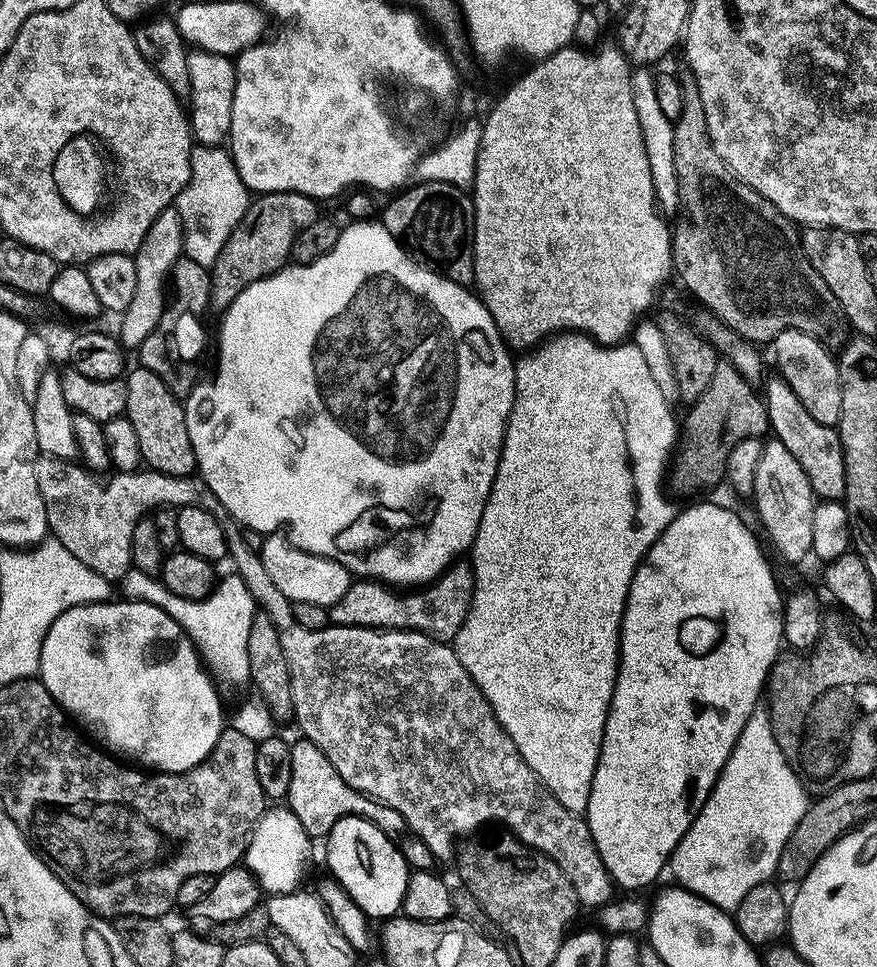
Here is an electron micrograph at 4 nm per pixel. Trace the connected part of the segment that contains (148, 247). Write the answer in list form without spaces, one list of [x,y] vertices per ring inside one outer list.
[[[172,210],[163,212],[149,230],[144,245],[134,256],[137,266],[137,289],[133,302],[122,313],[121,320],[124,321],[120,324],[120,332],[118,331],[118,339],[125,349],[139,350],[143,343],[165,323],[164,312],[166,316],[166,305],[170,300],[170,292],[169,289],[167,292],[164,287],[167,284],[169,287],[170,277],[173,275],[176,263],[182,259],[183,252],[184,238],[179,215]]]

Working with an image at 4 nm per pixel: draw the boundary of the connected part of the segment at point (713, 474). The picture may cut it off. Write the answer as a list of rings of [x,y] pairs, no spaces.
[[[731,362],[719,365],[702,399],[691,405],[692,414],[688,420],[688,441],[683,441],[684,468],[689,472],[692,484],[716,484],[725,479],[727,462],[731,452],[742,441],[752,437],[769,435],[767,403],[756,393],[757,389]]]

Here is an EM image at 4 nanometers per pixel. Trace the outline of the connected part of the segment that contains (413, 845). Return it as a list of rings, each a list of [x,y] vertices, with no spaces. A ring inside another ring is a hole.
[[[303,738],[297,739],[297,741],[291,745],[293,781],[290,784],[286,804],[298,818],[298,822],[302,822],[302,826],[308,831],[309,836],[326,838],[332,833],[339,820],[344,820],[348,816],[363,816],[374,826],[378,826],[378,830],[382,830],[382,834],[386,834],[386,838],[390,838],[390,842],[394,842],[394,846],[404,856],[404,861],[408,864],[409,869],[430,872],[437,867],[438,861],[430,854],[430,850],[424,845],[422,838],[418,838],[418,834],[414,834],[414,830],[410,830],[410,822],[406,822],[406,818],[402,818],[402,814],[398,814],[398,810],[390,810],[390,806],[380,804],[377,800],[372,800],[368,796],[363,796],[358,790],[354,790],[342,778],[342,774],[338,774],[338,770],[334,770],[334,766],[328,761],[326,754],[322,754],[322,750],[318,750],[318,746],[314,746],[309,740]]]

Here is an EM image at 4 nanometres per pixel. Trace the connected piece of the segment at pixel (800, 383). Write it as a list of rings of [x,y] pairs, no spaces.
[[[786,330],[778,334],[774,342],[775,348],[776,364],[780,367],[779,379],[785,380],[802,402],[802,406],[806,406],[806,410],[810,410],[811,416],[818,418],[822,426],[836,428],[842,418],[842,378],[837,357],[828,345],[805,332]]]

